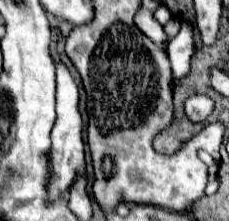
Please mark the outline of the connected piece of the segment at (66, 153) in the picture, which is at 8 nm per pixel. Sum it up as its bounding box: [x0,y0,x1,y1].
[49,64,85,196]

